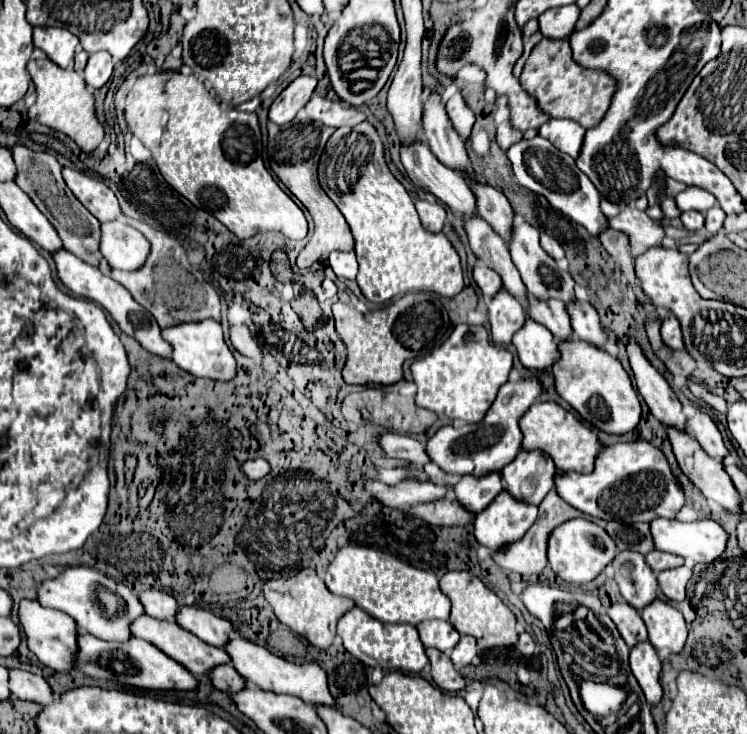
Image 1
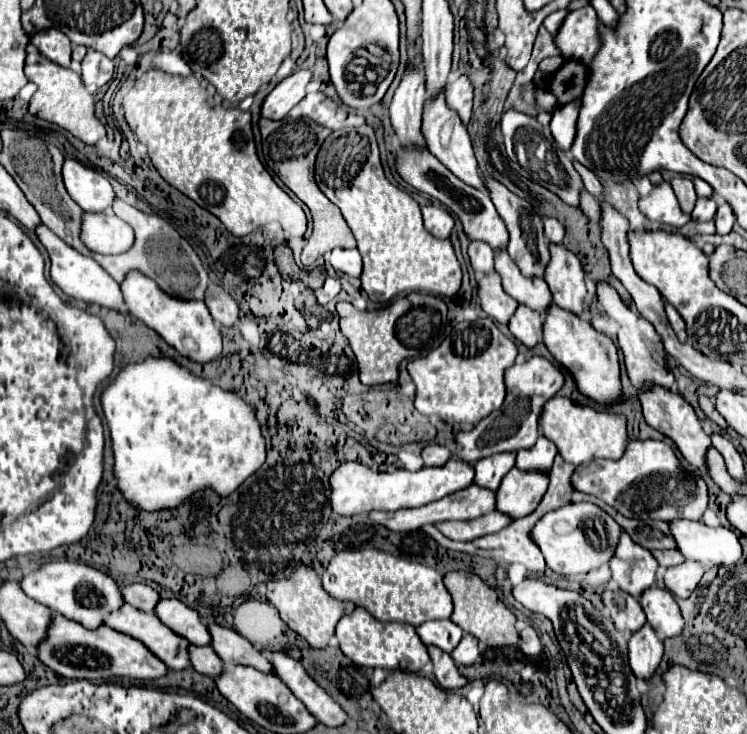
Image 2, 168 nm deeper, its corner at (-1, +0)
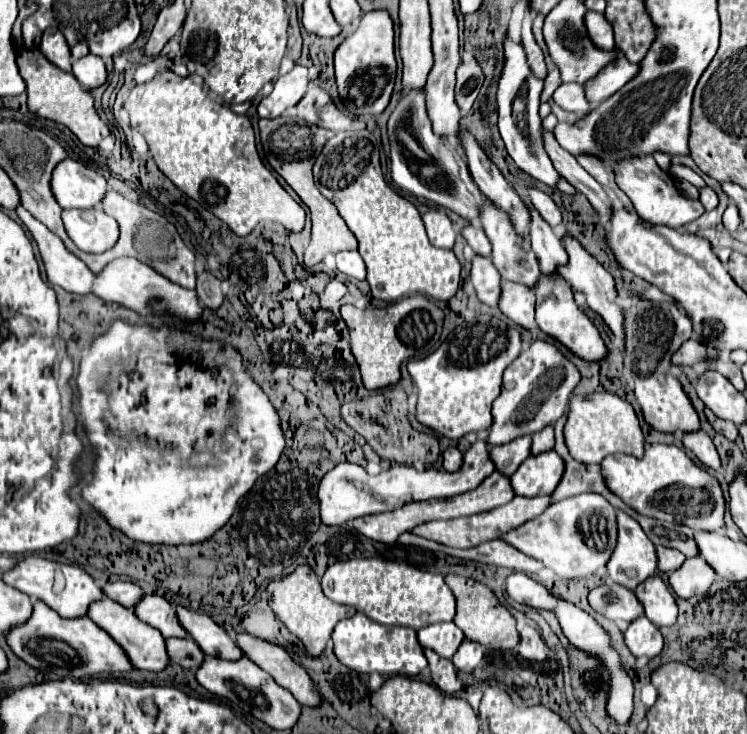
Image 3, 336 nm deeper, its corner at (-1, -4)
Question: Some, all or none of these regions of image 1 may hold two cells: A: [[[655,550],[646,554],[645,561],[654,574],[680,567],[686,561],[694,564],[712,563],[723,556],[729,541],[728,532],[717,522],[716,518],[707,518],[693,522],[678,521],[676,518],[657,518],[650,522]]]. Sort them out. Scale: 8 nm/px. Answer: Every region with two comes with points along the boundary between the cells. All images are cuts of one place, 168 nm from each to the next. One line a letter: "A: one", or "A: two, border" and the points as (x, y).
A: two, border (655, 550), (672, 552), (681, 556), (685, 561)

